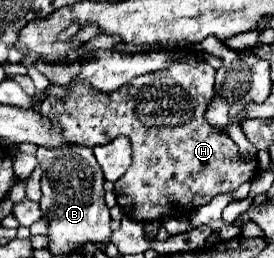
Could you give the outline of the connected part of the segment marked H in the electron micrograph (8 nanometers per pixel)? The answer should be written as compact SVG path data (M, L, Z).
M175 64L167 70L143 74L135 78L131 84L109 92L99 94L95 88L87 84L87 80L79 80L75 86L69 88L69 94L63 98L45 98L39 104L41 116L57 122L63 126L63 136L75 144L83 146L97 146L103 140L113 140L117 136L127 136L133 146L133 162L129 170L115 182L115 196L117 204L121 206L123 214L137 222L153 222L153 220L167 220L167 218L189 218L195 208L201 208L211 202L211 198L219 194L229 194L237 190L243 182L253 180L257 176L257 158L241 158L239 146L223 132L215 132L211 124L207 124L205 112L215 96L215 70L205 64Z

